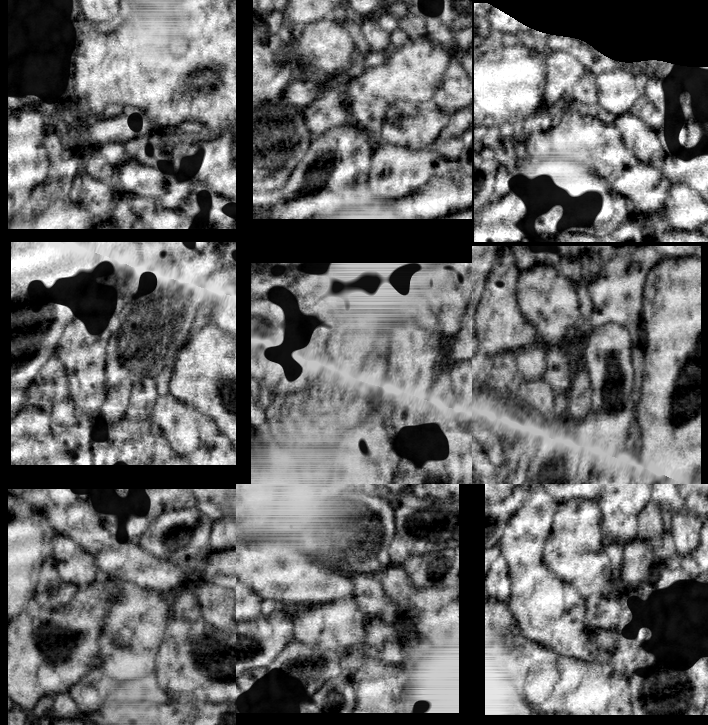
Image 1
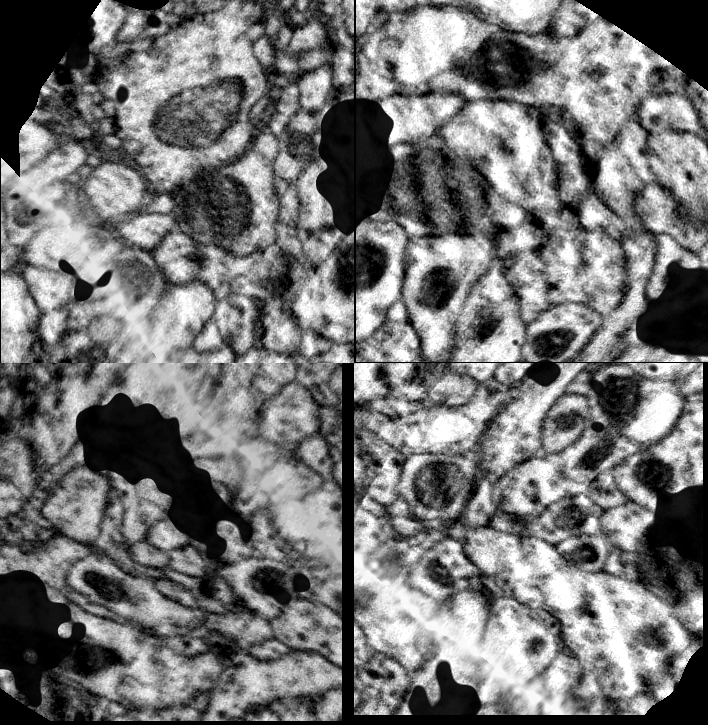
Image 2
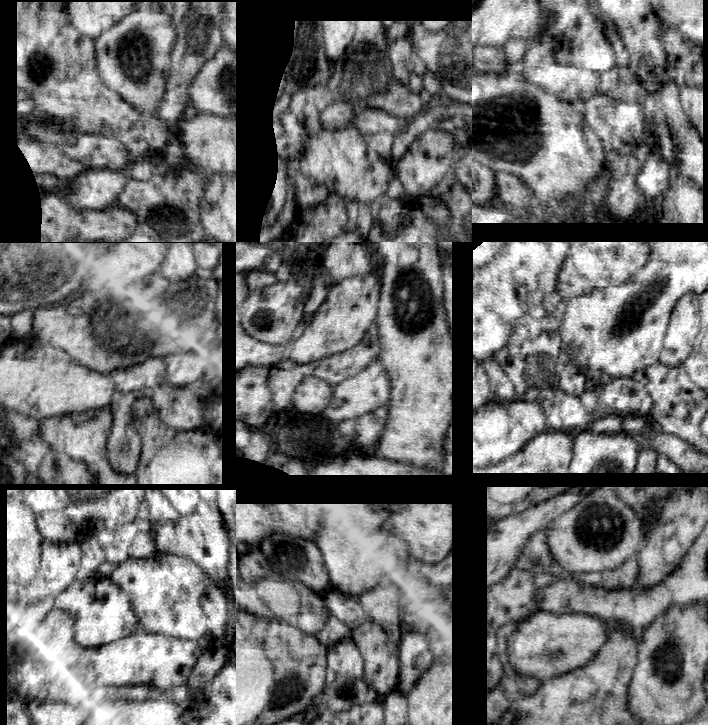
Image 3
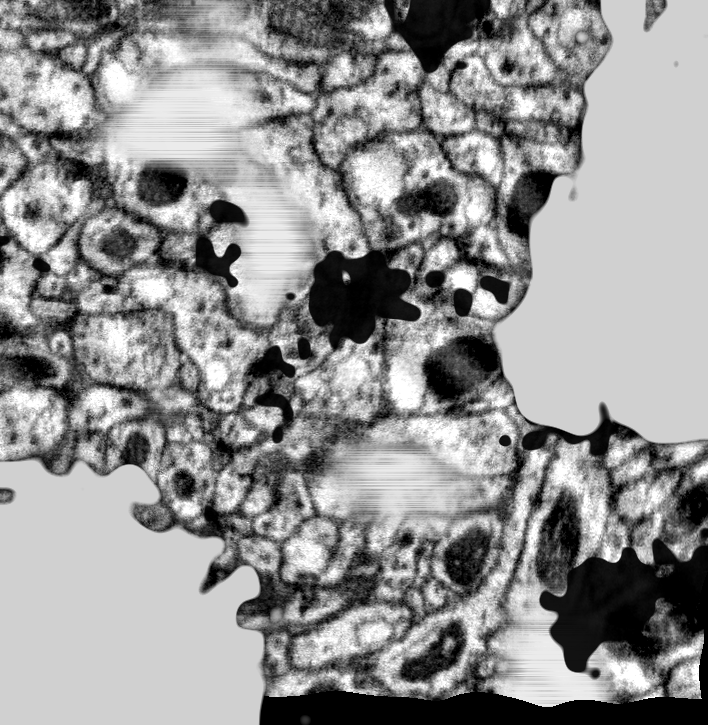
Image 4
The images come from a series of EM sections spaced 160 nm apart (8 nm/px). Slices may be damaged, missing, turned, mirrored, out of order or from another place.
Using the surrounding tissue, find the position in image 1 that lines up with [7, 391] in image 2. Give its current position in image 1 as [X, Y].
[528, 144]

